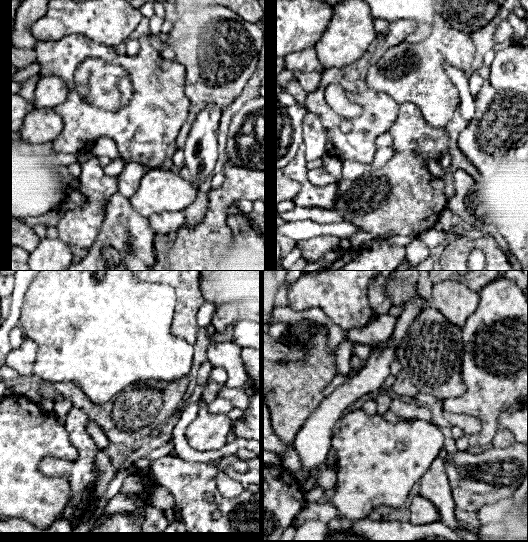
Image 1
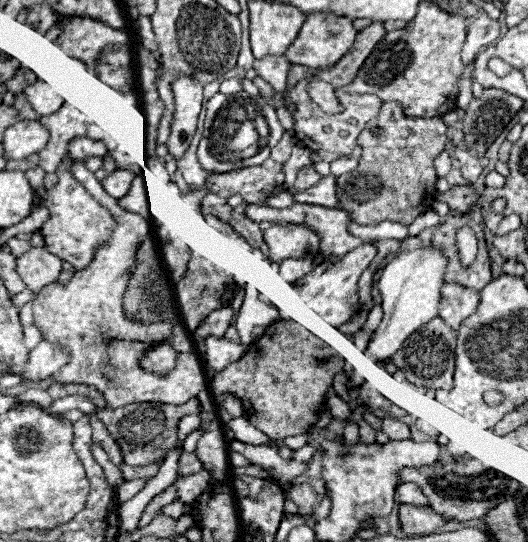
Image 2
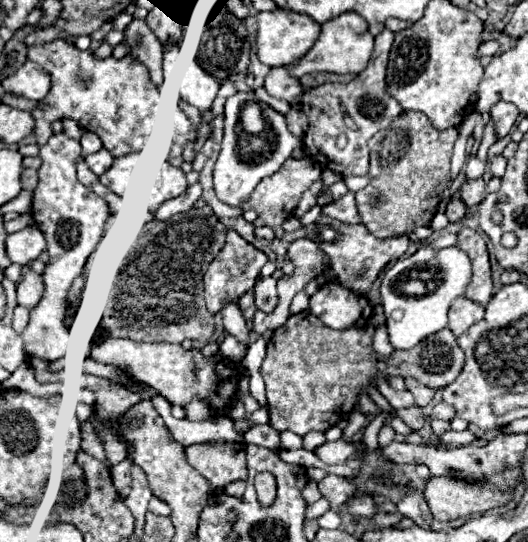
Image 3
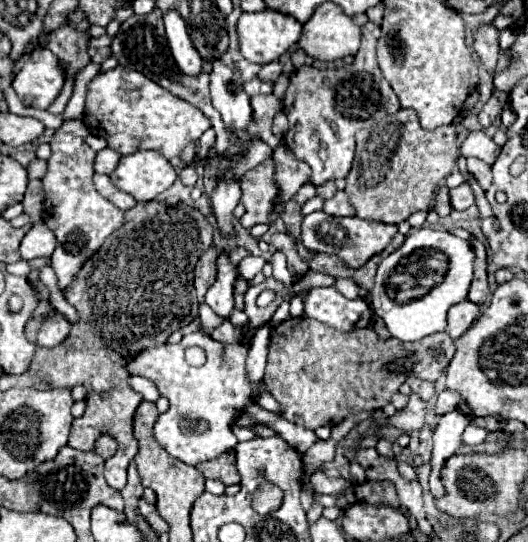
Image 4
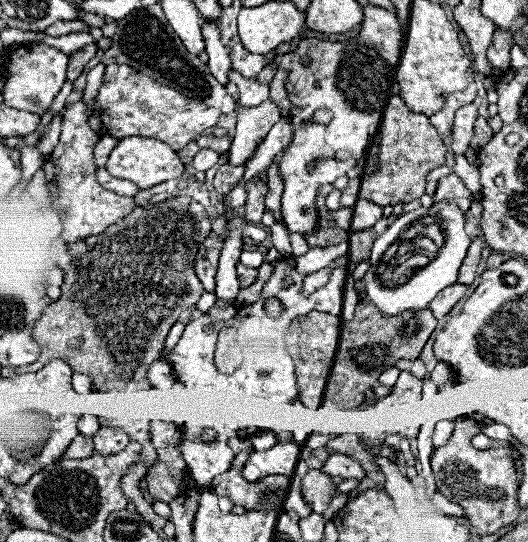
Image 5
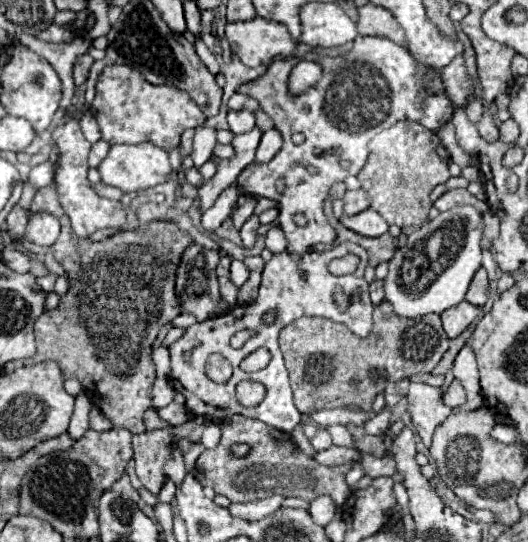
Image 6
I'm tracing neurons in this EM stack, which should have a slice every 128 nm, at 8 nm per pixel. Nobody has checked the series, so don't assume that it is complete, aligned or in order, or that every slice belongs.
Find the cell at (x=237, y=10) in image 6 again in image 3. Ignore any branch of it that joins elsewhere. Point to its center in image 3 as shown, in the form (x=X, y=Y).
(x=261, y=0)

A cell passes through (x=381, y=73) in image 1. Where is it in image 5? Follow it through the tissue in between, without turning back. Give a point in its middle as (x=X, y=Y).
(x=417, y=40)

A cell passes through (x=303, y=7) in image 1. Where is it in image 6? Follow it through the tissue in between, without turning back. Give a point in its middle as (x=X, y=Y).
(x=255, y=43)

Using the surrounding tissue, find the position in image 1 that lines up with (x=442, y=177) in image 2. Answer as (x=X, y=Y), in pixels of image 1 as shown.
(x=450, y=185)

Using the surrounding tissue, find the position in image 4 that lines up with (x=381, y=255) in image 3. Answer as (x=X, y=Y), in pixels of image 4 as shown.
(x=373, y=252)

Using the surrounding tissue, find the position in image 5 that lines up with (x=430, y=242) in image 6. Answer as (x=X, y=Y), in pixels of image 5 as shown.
(x=420, y=227)

